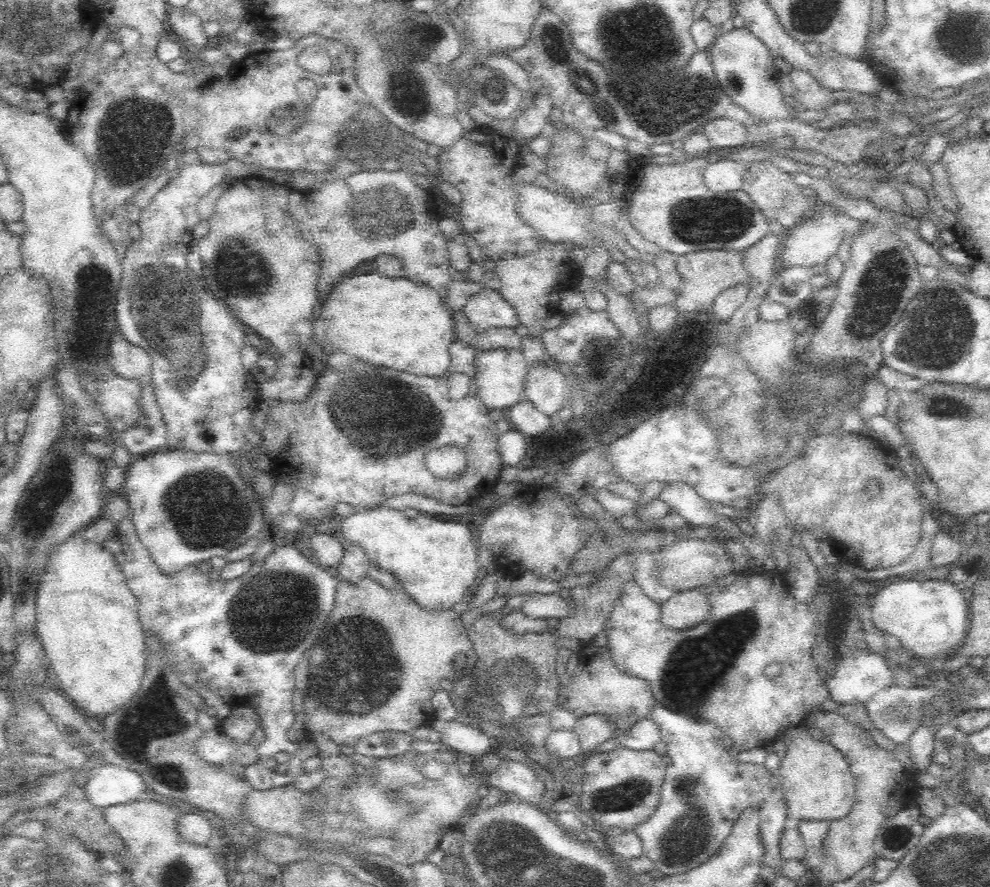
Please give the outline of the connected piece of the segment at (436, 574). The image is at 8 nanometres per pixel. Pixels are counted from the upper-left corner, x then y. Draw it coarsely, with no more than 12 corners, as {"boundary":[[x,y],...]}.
{"boundary":[[384,504],[338,520],[370,568],[392,572],[424,610],[474,588],[466,524],[410,520]]}

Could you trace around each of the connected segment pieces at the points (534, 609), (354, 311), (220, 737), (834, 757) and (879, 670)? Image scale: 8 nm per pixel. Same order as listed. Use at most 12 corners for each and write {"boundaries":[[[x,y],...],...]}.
{"boundaries":[[[522,594],[530,618],[566,618],[568,594]],[[344,278],[324,352],[438,378],[454,314],[430,286]],[[220,728],[206,730],[198,756],[214,766],[260,764],[258,742],[236,744]],[[808,732],[778,774],[790,824],[836,822],[856,802],[850,762]],[[850,652],[826,680],[838,706],[892,686],[886,654]]]}

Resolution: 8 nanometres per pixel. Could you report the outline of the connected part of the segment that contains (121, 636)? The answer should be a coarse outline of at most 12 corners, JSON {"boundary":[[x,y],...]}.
{"boundary":[[84,528],[36,592],[50,674],[102,720],[148,670],[138,598]]}

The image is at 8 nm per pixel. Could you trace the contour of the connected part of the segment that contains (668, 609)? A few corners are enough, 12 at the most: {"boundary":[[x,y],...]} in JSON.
{"boundary":[[678,592],[662,604],[662,624],[694,628],[710,614],[708,592]]}

